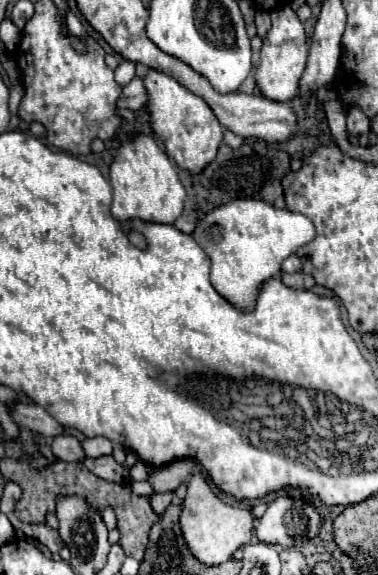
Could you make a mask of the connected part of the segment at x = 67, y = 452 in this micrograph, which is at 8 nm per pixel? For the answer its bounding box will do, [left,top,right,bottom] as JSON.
[52,435,86,461]

